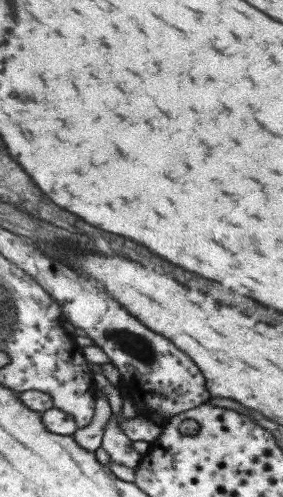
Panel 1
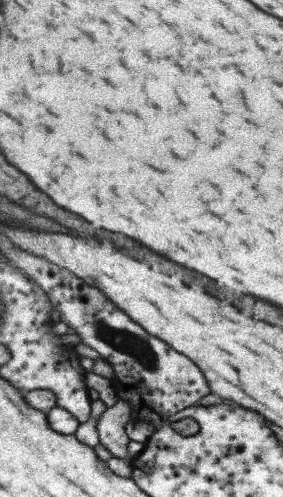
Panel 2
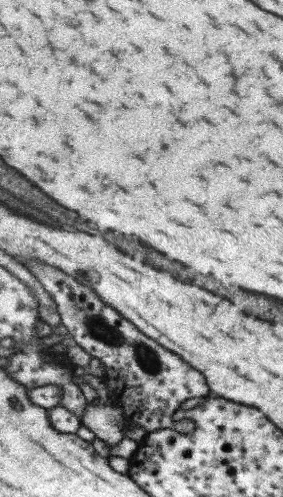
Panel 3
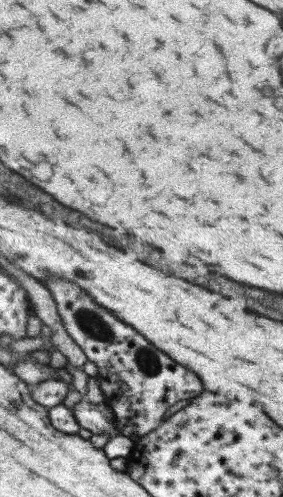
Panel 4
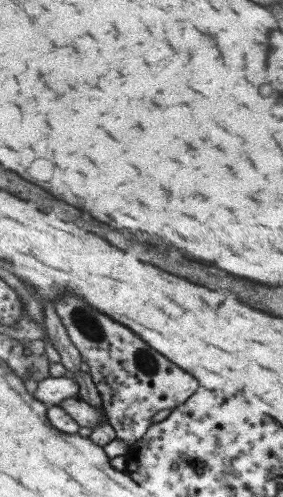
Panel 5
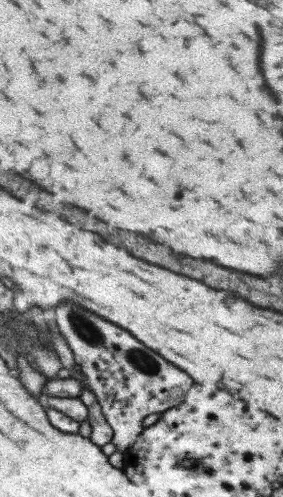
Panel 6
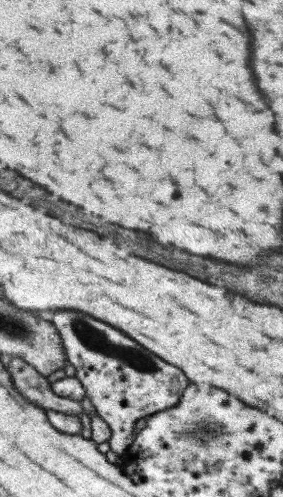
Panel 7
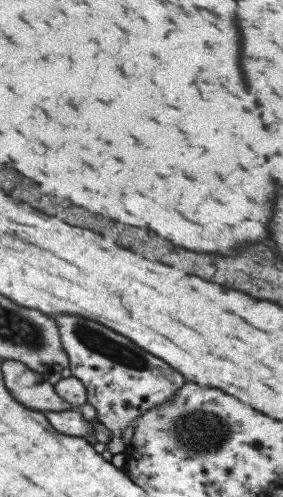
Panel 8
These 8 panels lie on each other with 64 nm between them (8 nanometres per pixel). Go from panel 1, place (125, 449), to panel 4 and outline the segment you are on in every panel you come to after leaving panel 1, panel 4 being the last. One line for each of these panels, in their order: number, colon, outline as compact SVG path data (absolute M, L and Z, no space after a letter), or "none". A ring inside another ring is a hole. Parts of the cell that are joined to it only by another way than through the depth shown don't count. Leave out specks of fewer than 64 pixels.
2: M119 400L115 406L107 408L103 412L103 416L97 420L97 434L99 434L99 442L101 446L113 456L113 458L119 458L119 460L125 460L129 466L133 464L135 456L131 456L127 452L127 444L131 440L127 440L125 436L125 424L131 422L129 420L131 416L131 406L123 400Z
3: M87 404L81 424L85 424L97 436L97 440L103 440L109 450L125 438L123 430L127 428L127 420L123 420L123 408L119 404Z
4: M81 400L77 402L75 418L77 424L89 430L93 436L105 434L109 440L119 436L119 430L115 428L115 410L111 410L107 404L91 404L87 400Z

